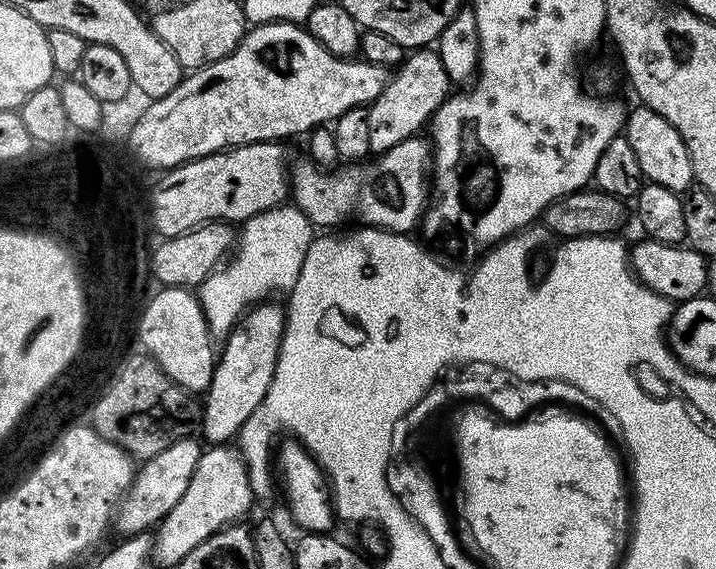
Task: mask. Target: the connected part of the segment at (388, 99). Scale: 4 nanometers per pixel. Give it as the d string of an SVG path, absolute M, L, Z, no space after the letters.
M425 46L409 51L404 63L388 77L388 85L378 94L378 98L367 105L370 122L370 153L379 154L398 146L398 142L406 142L417 135L420 127L431 121L432 115L447 100L453 82L446 74L446 66L442 66L439 51Z

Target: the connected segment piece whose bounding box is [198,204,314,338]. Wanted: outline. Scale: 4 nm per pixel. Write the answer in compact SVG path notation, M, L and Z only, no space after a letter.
M292 204L268 208L243 221L241 228L232 257L212 272L198 289L202 312L211 335L216 338L227 337L249 307L269 299L274 292L291 291L314 239L314 225Z

